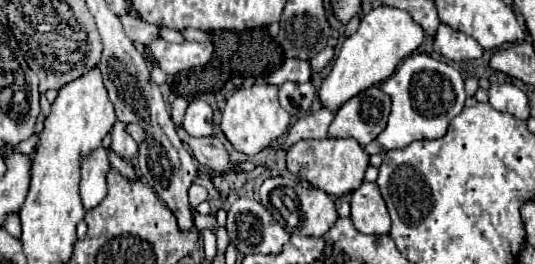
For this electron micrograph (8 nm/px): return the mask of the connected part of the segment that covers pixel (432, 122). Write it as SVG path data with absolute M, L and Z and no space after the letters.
M425 53L409 55L397 71L385 79L381 91L391 97L391 115L387 119L387 127L377 135L377 143L383 151L403 149L417 139L439 139L447 133L447 127L453 117L457 117L465 103L465 89L461 73L441 63Z

